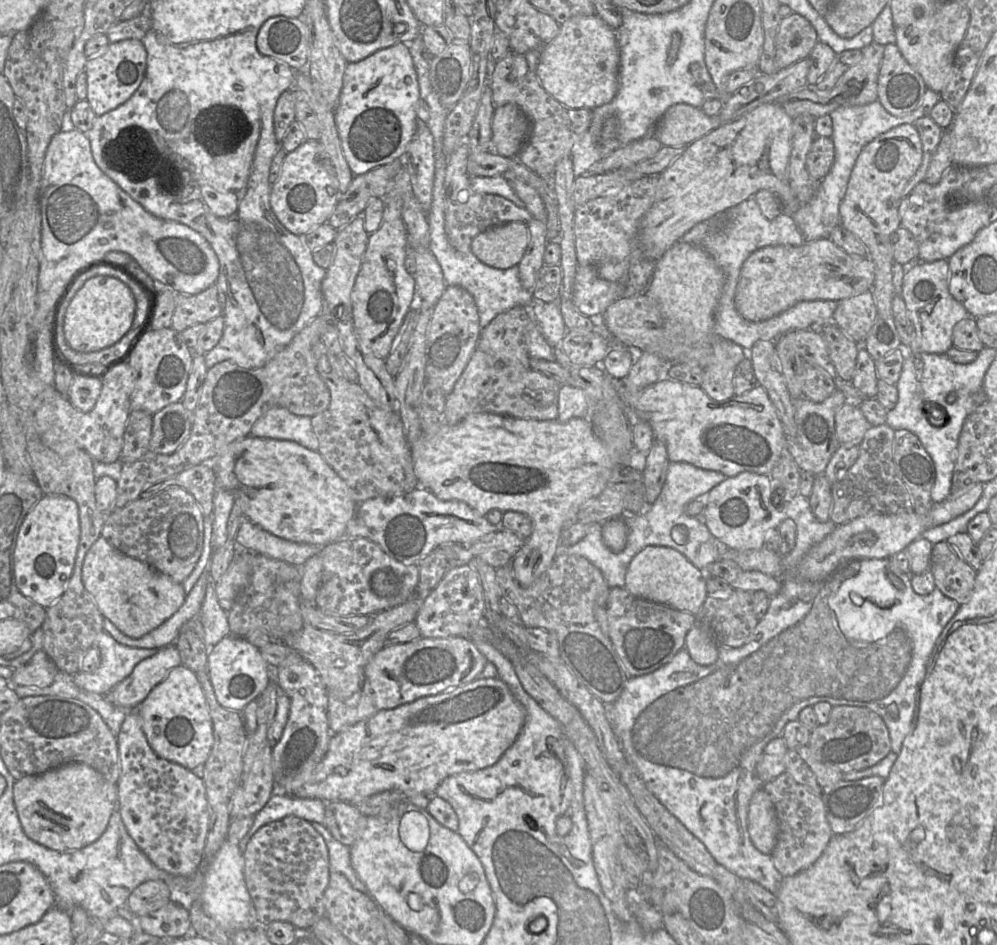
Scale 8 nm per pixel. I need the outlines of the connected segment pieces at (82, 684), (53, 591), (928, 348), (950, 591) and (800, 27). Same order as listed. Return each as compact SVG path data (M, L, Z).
M105 631L96 636L93 647L97 647L101 654L99 668L91 673L79 671L74 675L74 682L83 690L101 695L107 695L132 673L139 662L158 651L123 645Z
M44 495L26 515L13 555L15 582L20 593L45 609L65 592L74 569L80 540L79 508L66 495Z
M947 259L932 262L915 261L903 278L901 297L914 324L916 336L909 348L914 354L932 353L946 355L953 346L953 328L957 322L971 317L948 289L949 263Z
M946 541L933 544L929 571L935 586L946 597L962 605L969 601L977 570L969 565Z
M793 12L782 18L775 39L775 62L777 68L788 67L809 56L818 36L812 24Z

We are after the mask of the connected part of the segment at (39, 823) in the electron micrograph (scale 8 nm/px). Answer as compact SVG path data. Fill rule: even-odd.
M71 762L40 775L24 777L13 786L13 800L25 835L50 850L69 852L95 842L106 830L110 817L118 810L117 783L111 783L94 768Z

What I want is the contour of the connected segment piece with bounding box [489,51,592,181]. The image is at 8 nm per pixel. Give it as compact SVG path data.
M515 53L507 54L496 64L489 78L494 107L512 103L517 105L530 122L527 141L517 154L517 160L543 179L553 178L556 165L565 157L571 156L574 144L588 131L592 121L592 110L572 109L553 98L541 85L535 71L529 71L521 80L511 82L508 76L512 71Z

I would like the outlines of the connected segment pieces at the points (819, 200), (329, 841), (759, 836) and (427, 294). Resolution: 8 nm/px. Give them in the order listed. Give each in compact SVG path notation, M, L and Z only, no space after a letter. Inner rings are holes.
M927 89L918 107L902 116L890 114L878 101L861 106L841 106L829 114L833 123L833 134L831 137L835 147L832 167L819 183L818 190L810 202L802 205L796 213L791 215L803 235L804 241L829 238L832 230L840 224L839 206L845 196L857 157L864 146L877 136L896 126L914 124L919 118L929 116L932 108L940 100L942 100L940 93Z
M310 822L310 824L325 841L329 855L330 872L341 873L346 877L354 889L365 893L366 887L351 865L350 848L338 842L322 824L317 822Z
M762 788L754 793L750 801L747 829L755 848L771 855L777 843L779 826L774 804Z
M407 245L407 254L415 260L415 292L411 310L432 310L447 286L442 269L430 250L413 250Z

